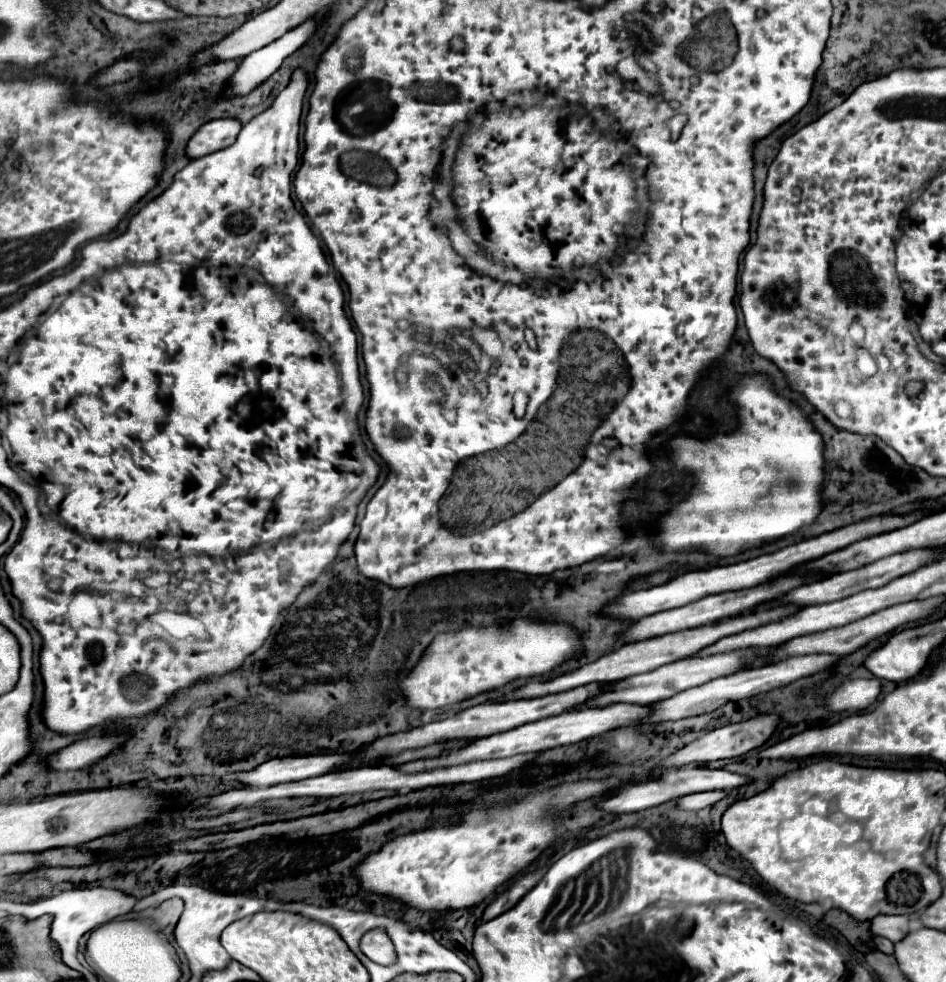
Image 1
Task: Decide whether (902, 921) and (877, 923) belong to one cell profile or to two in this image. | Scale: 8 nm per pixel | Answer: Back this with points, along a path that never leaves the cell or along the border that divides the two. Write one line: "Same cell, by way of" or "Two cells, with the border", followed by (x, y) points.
Same cell, by way of (890, 923)

